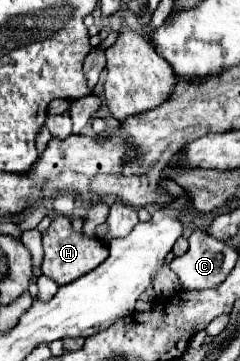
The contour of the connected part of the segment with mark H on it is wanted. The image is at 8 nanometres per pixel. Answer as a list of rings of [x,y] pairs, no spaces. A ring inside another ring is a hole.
[[[64,215],[56,217],[50,223],[50,227],[42,233],[42,243],[44,243],[44,253],[46,253],[44,263],[42,263],[42,273],[54,279],[58,287],[64,287],[66,283],[72,283],[74,279],[90,273],[108,257],[108,247],[104,241],[100,241],[98,237],[86,237],[82,233],[72,231],[70,221]]]

